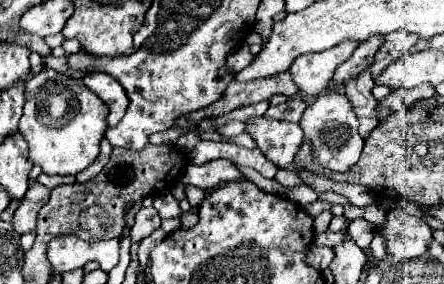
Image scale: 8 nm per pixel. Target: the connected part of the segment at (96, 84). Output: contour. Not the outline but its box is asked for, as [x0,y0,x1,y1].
[83,72,129,128]

